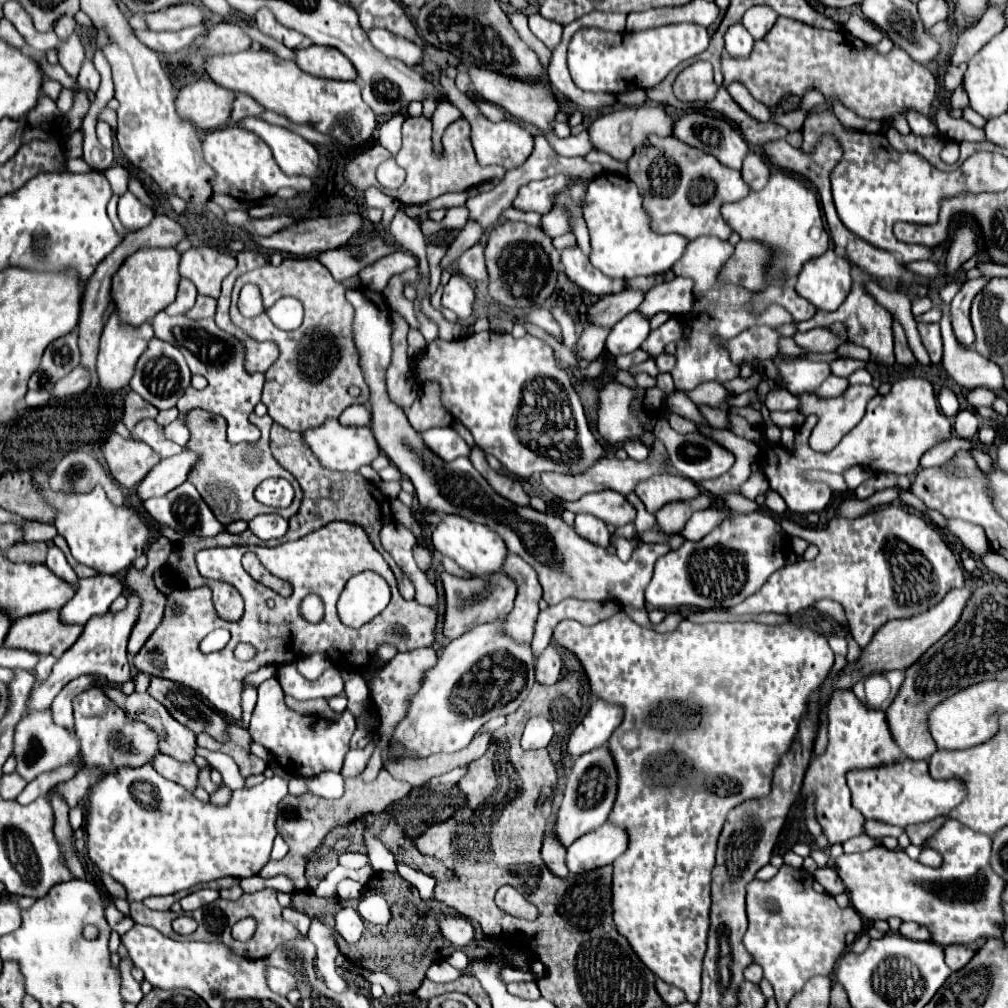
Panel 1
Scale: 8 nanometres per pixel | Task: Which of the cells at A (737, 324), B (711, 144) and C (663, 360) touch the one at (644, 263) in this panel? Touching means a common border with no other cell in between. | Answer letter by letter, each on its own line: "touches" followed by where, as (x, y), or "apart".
A: touches (680, 256)
B: apart
C: apart

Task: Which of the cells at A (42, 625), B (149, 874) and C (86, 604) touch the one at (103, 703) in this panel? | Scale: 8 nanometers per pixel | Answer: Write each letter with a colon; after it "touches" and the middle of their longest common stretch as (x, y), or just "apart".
A: apart
B: touches (126, 766)
C: apart

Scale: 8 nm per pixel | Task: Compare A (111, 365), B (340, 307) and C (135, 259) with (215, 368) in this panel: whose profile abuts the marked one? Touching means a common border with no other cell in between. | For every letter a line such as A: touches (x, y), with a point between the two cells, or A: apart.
A: touches (152, 329)
B: touches (263, 386)
C: touches (155, 315)

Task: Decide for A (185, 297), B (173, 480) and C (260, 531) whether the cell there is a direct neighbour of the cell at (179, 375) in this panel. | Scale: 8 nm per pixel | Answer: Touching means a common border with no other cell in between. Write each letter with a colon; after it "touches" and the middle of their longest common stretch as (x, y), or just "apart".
A: apart
B: apart
C: apart

